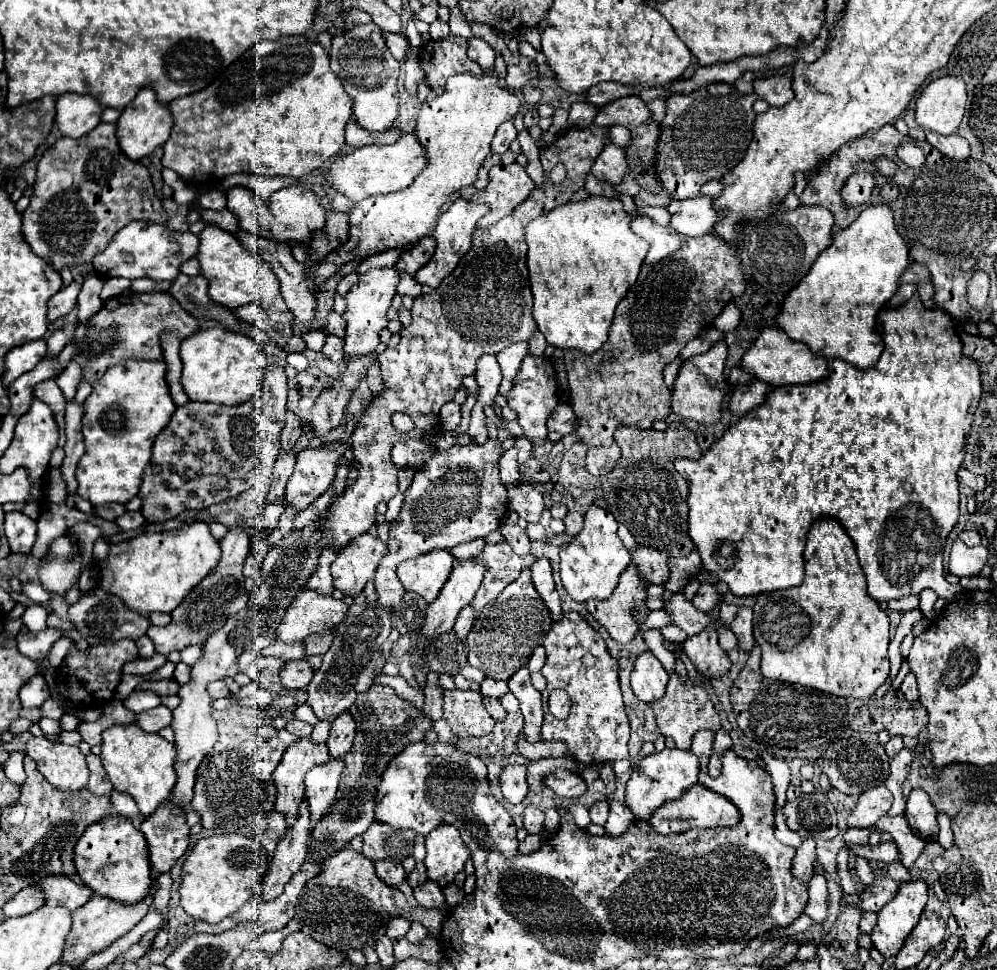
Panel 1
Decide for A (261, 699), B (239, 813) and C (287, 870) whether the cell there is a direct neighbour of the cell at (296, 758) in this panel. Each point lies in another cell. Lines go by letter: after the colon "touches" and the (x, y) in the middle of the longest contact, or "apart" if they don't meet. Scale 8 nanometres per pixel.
A: apart
B: touches (273, 780)
C: touches (297, 815)

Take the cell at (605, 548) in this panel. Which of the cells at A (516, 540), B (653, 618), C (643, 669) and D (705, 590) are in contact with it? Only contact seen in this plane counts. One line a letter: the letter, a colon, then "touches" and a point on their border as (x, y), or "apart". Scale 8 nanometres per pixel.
A: apart
B: apart
C: apart
D: apart

